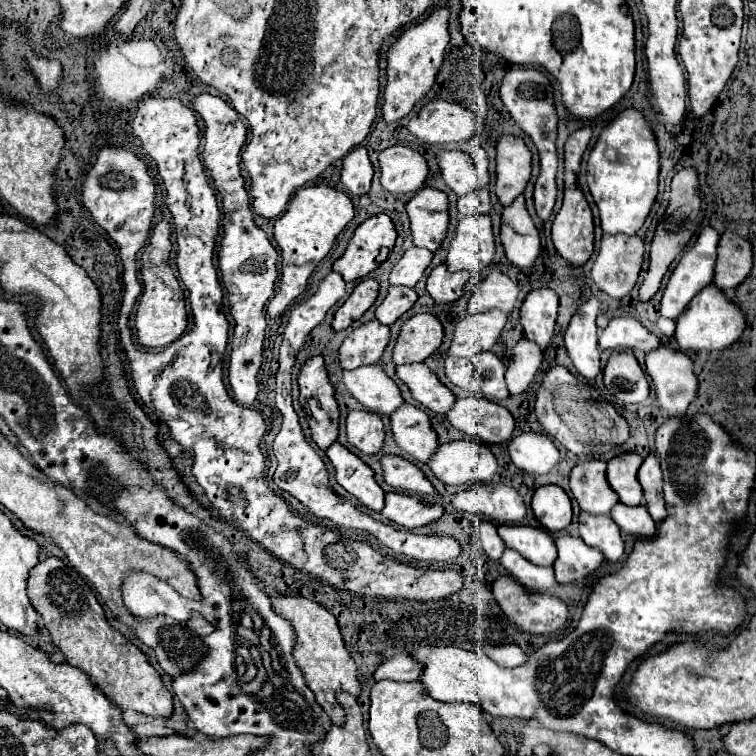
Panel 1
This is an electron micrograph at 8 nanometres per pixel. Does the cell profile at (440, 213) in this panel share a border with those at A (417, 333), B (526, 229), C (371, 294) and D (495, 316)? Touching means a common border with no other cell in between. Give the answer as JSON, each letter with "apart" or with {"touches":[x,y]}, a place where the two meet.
{"A":"apart","B":"apart","C":"apart","D":"apart"}

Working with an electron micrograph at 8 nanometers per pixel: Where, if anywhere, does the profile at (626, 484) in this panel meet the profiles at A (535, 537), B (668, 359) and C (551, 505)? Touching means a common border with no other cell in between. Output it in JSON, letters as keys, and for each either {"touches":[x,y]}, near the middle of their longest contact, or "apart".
{"A":"apart","B":"apart","C":"apart"}

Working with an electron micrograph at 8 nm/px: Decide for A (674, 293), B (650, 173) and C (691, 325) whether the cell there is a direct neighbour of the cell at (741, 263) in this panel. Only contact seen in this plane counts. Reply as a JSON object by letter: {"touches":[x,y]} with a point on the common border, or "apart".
{"A":{"touches":[716,258]},"B":"apart","C":{"touches":[718,288]}}

